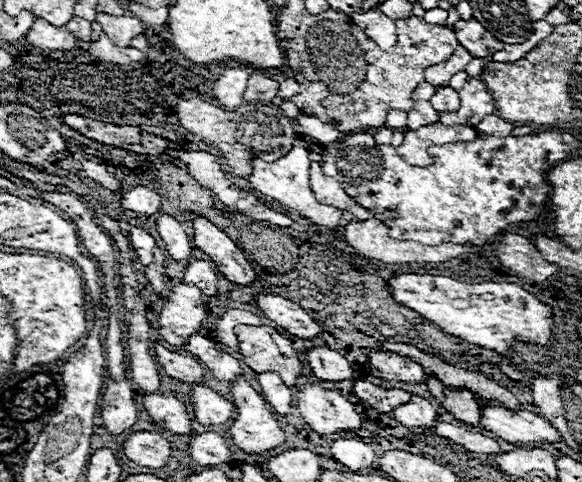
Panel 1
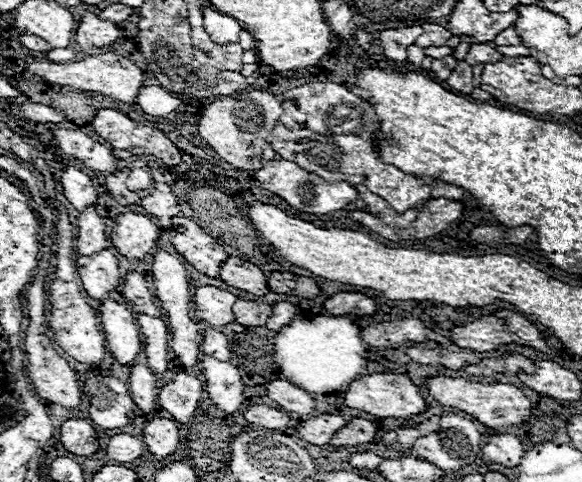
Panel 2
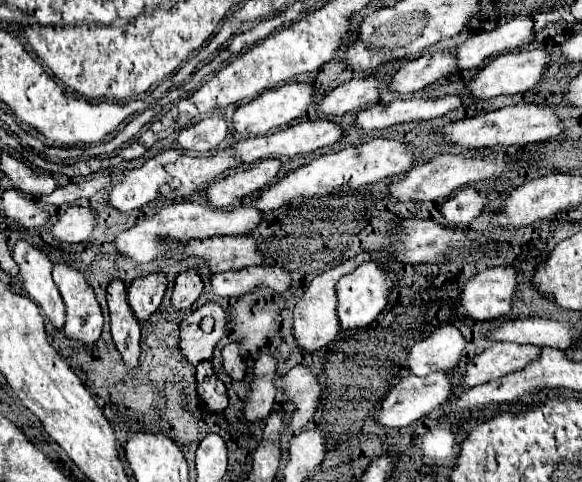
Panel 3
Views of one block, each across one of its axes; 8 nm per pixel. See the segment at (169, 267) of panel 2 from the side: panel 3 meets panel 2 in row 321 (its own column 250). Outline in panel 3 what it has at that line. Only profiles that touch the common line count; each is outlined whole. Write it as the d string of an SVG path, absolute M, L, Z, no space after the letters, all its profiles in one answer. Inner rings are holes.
M268 158L268 160L262 160L246 170L238 170L234 174L228 174L228 176L212 182L206 188L208 204L212 208L230 206L236 200L240 200L256 190L268 188L276 180L278 172L280 172L280 160Z

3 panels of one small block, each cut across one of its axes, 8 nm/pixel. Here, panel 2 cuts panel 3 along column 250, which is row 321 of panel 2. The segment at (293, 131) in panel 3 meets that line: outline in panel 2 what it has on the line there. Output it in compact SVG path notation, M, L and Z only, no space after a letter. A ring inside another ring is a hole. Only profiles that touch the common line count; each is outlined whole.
M136 314L140 334L144 338L144 352L146 352L146 362L148 368L154 370L156 374L166 374L168 372L168 350L166 350L166 338L168 338L168 328L164 320L152 318L146 314Z

